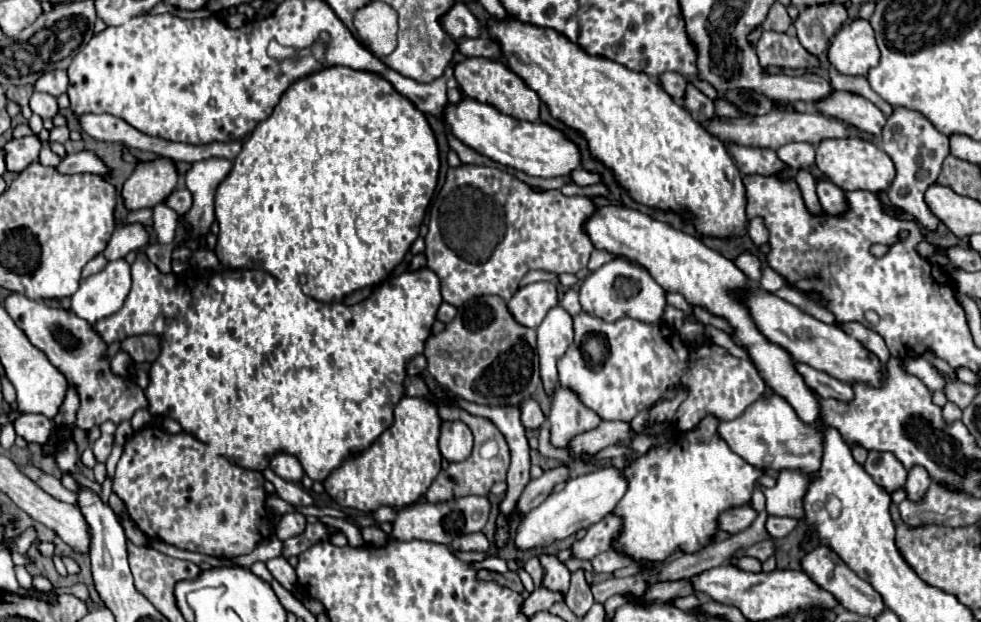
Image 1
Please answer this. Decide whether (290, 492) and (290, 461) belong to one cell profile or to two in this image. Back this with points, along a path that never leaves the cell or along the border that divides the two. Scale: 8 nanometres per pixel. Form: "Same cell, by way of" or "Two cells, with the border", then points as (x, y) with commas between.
Two cells, with the border (269, 467), (283, 480), (300, 483)

